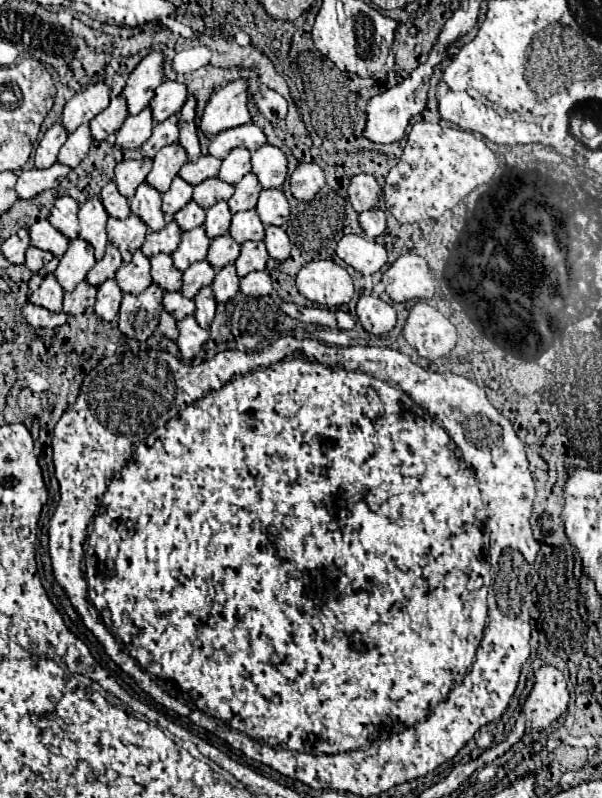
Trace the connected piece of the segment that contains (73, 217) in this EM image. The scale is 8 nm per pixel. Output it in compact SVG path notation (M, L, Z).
M59 197L53 203L53 209L47 217L47 221L59 229L65 237L75 239L79 235L79 223L77 223L77 211L79 211L79 203L71 197Z

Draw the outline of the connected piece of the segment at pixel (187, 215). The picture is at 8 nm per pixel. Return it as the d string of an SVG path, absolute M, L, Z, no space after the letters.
M189 201L179 213L175 213L175 221L179 223L179 227L183 231L189 231L193 227L199 227L205 221L205 209L199 207L195 201Z

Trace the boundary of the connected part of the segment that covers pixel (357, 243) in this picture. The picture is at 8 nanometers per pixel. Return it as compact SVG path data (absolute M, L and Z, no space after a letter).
M343 235L335 253L363 275L371 275L387 263L385 247L363 235Z

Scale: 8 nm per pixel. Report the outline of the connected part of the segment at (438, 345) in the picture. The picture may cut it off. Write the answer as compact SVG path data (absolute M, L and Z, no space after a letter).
M419 301L409 311L409 317L403 327L403 337L419 351L421 357L439 359L455 347L457 331L453 323L435 307L425 301Z

